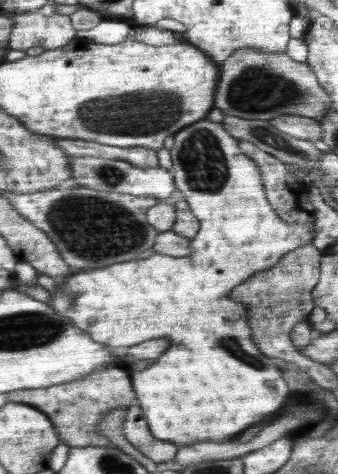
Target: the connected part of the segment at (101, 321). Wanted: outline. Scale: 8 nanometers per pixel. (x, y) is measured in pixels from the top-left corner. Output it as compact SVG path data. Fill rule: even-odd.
M203 117L200 121L183 127L173 137L174 147L170 150L173 165L169 170L174 176L178 191L183 193L184 200L189 203L191 212L199 221L199 230L190 242L191 251L189 252L191 254L186 257L173 258L163 253L156 253L148 258L132 260L130 263L118 263L118 265L94 269L94 271L78 270L78 273L73 271L58 282L59 286L56 291L50 294L50 299L52 299L51 306L54 311L64 314L68 319L71 319L71 322L78 329L86 332L94 341L106 344L106 346L119 351L134 346L137 343L148 342L148 339L156 339L156 337L170 339L171 344L168 346L168 351L160 359L156 359L152 367L146 367L144 371L131 374L132 386L138 400L138 405L142 409L142 414L145 416L146 421L148 421L148 427L150 427L150 431L152 431L152 435L156 439L162 439L165 442L172 441L176 445L192 445L196 441L224 441L224 439L230 439L230 437L238 435L240 431L244 431L244 427L250 427L252 423L254 425L262 423L262 421L268 419L268 415L276 415L287 400L291 391L286 381L282 378L284 371L272 366L272 359L256 348L256 344L251 339L249 323L247 323L248 307L245 303L229 301L229 291L233 290L239 283L244 282L245 279L253 276L254 273L272 267L282 257L282 254L312 243L314 235L311 235L312 227L309 223L307 225L286 223L284 219L278 217L278 214L267 200L258 164L248 156L242 155L242 151L238 147L239 140L232 137L222 123L212 122L208 117Z

